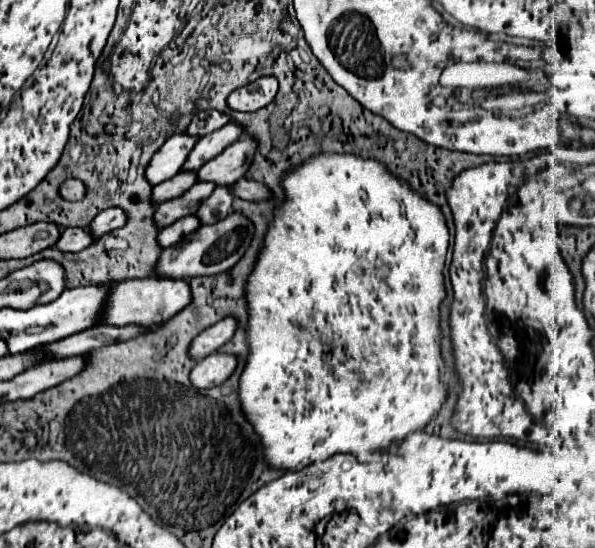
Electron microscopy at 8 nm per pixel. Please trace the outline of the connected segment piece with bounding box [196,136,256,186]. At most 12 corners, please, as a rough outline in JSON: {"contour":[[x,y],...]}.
{"contour":[[242,136],[196,172],[216,186],[240,180],[256,142]]}

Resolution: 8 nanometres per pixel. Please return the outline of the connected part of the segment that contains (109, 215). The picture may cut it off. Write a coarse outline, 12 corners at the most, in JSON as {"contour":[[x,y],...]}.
{"contour":[[120,208],[100,212],[86,228],[94,240],[122,228],[126,214]]}

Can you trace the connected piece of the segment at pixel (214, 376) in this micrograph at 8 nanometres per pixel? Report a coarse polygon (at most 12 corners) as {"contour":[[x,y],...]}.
{"contour":[[214,352],[190,372],[198,390],[220,386],[236,368],[236,358]]}

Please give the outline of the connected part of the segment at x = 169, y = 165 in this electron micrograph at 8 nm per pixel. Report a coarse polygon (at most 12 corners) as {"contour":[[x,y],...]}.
{"contour":[[174,134],[146,166],[154,186],[176,176],[196,142]]}

